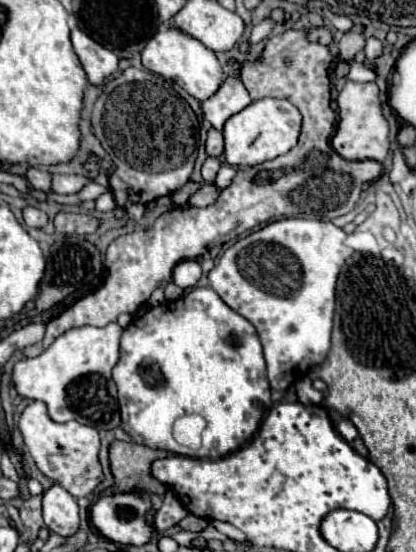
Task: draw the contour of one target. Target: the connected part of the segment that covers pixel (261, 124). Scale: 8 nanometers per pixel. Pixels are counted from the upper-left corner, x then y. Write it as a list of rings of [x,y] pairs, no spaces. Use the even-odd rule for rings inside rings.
[[[271,97],[253,101],[249,107],[229,117],[223,127],[225,161],[233,167],[243,167],[275,159],[297,145],[299,133],[301,133],[301,113],[293,103],[289,103],[287,99],[271,99]]]

